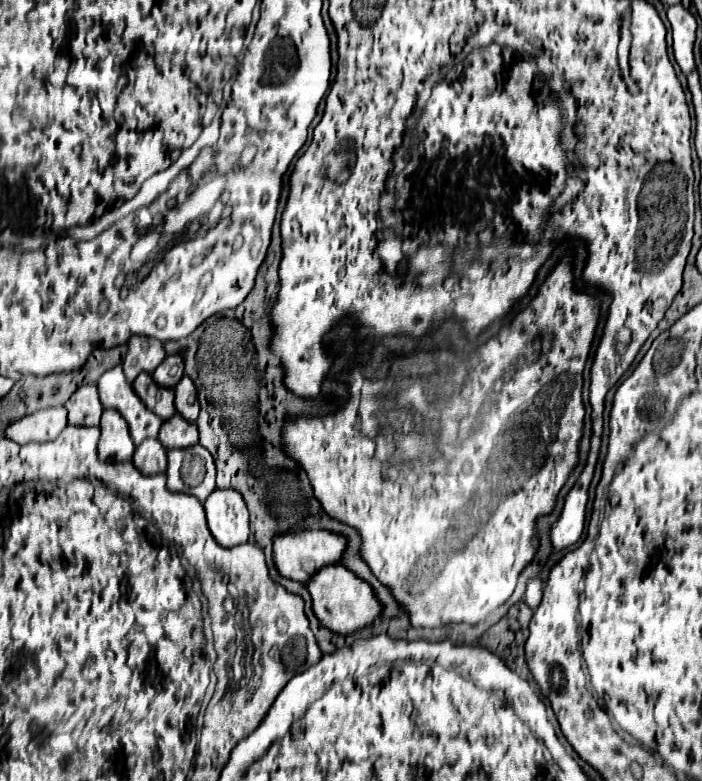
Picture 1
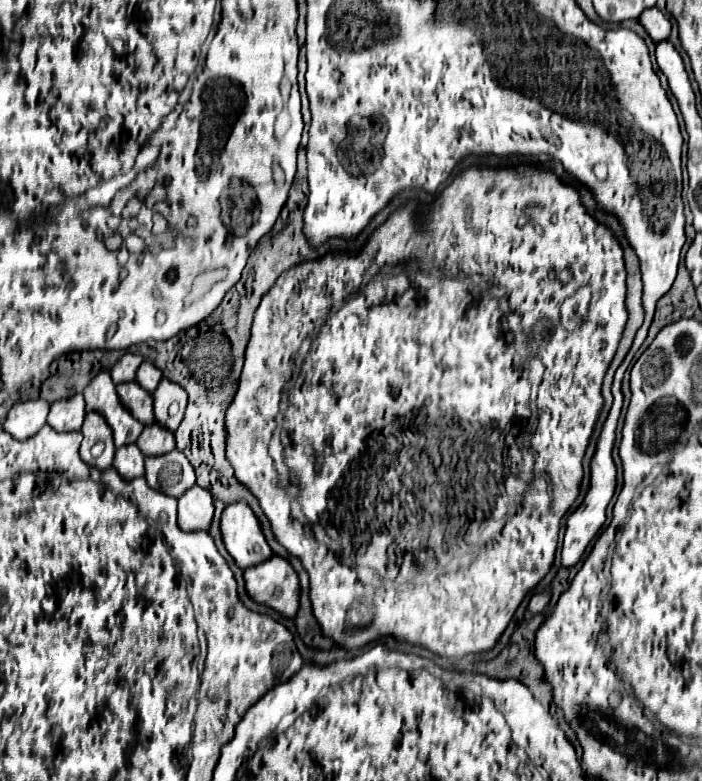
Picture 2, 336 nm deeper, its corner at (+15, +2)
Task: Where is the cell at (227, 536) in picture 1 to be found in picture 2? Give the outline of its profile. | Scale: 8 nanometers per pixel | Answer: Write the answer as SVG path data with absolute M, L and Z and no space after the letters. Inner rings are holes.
M201 486L189 488L189 492L185 492L185 496L179 498L179 526L185 532L209 530L213 512L213 496L201 490Z

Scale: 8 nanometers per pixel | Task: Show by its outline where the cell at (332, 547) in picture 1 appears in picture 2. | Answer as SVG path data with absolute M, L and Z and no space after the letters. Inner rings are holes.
M245 502L229 504L223 510L221 534L229 554L235 558L235 564L241 570L257 566L273 556L261 522Z

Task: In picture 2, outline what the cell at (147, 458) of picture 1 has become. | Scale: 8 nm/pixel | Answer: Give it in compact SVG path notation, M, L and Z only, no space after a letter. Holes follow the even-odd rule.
M127 444L125 448L117 448L113 468L119 472L121 478L133 480L137 476L143 476L143 452L137 448L137 444Z

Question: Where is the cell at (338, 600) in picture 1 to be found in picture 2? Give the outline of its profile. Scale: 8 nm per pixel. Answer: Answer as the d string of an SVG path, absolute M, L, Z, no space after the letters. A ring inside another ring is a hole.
M273 556L245 570L245 588L255 602L293 618L299 610L299 578L287 558Z

